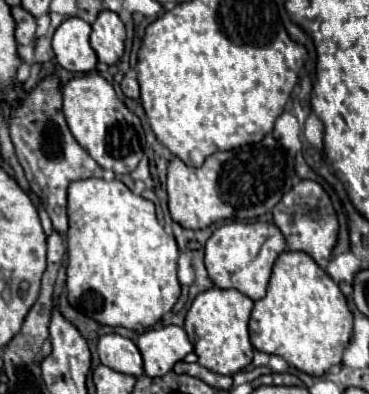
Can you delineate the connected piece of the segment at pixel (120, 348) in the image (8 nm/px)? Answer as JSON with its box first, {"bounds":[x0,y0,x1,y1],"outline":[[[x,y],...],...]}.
{"bounds":[98,335,144,377],"outline":[[[102,335],[98,339],[98,355],[102,365],[132,377],[140,377],[144,373],[142,355],[138,347],[122,337],[122,335]]]}

